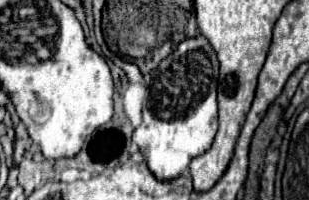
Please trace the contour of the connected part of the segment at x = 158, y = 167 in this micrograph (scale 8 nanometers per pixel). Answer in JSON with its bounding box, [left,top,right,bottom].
[133,37,219,181]

